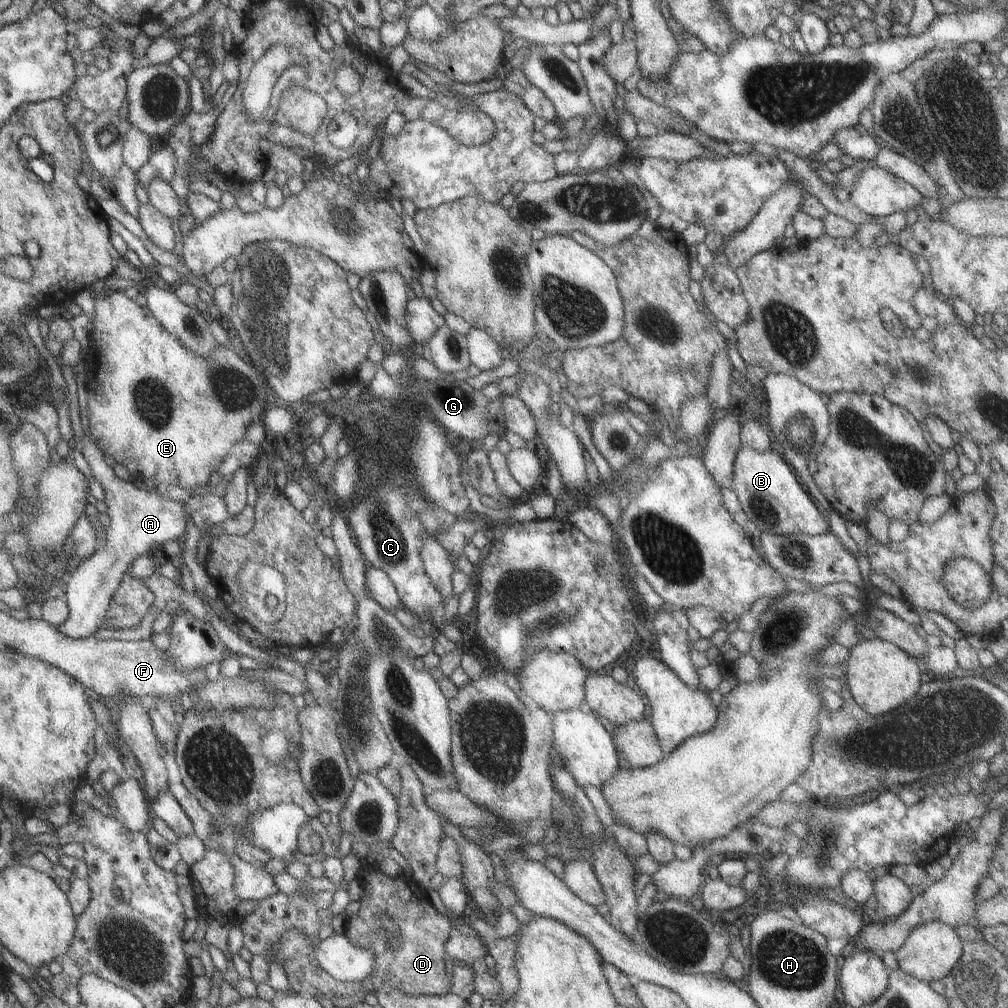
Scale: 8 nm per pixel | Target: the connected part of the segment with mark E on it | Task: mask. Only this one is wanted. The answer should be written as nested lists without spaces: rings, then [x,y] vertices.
[[[111,290],[105,295],[99,294],[94,300],[94,312],[91,318],[92,328],[88,333],[88,352],[82,360],[84,366],[85,389],[87,392],[87,420],[91,438],[94,439],[102,456],[110,456],[115,464],[133,470],[134,476],[142,476],[143,480],[153,480],[155,485],[172,484],[185,490],[198,491],[204,488],[207,479],[214,474],[227,451],[235,443],[243,440],[243,434],[250,424],[260,422],[266,406],[271,402],[270,389],[260,373],[255,372],[252,365],[243,362],[231,347],[217,346],[205,358],[195,356],[190,350],[183,348],[176,338],[173,338],[159,321],[149,312],[147,307],[138,306],[123,294],[121,290]]]

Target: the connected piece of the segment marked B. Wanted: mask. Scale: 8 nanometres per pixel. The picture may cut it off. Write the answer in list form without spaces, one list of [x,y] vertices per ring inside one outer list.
[[[740,445],[732,464],[730,490],[737,497],[745,516],[760,533],[820,535],[829,531],[822,509],[809,499],[807,491],[791,474],[791,468],[774,449],[757,452],[751,447]]]

